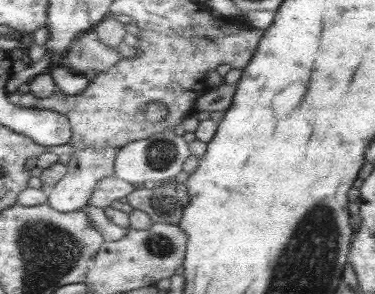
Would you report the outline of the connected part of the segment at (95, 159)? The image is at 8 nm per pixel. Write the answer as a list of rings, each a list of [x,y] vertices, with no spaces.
[[[104,147],[95,151],[93,148],[81,148],[74,151],[66,164],[65,175],[47,191],[45,203],[55,211],[77,211],[86,205],[97,182],[113,175],[113,162],[118,148]]]

